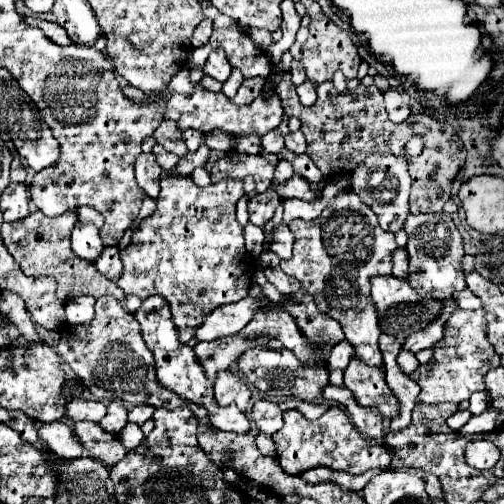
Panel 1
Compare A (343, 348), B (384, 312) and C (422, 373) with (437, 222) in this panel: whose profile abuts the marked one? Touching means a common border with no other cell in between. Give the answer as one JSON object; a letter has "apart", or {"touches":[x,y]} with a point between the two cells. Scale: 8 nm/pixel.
{"A":"apart","B":{"touches":[428,298]},"C":{"touches":[444,326]}}

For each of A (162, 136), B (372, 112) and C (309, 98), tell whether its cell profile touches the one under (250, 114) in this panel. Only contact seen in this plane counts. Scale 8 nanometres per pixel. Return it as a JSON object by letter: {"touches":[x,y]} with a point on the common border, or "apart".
{"A":{"touches":[174,123]},"B":{"touches":[280,101]},"C":"apart"}

